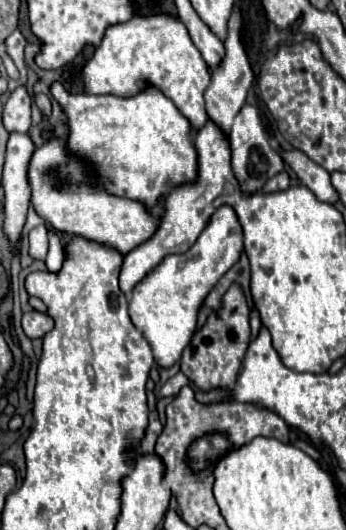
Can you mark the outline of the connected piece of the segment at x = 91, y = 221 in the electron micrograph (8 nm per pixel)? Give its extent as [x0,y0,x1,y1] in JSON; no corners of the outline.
[29,138,157,254]

